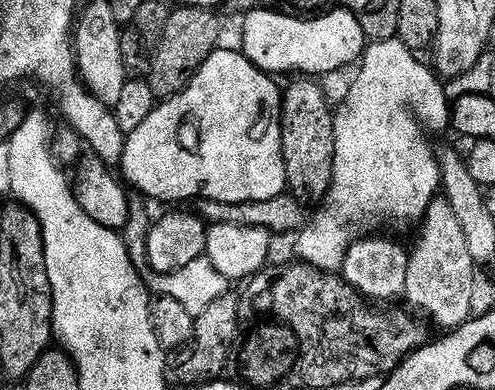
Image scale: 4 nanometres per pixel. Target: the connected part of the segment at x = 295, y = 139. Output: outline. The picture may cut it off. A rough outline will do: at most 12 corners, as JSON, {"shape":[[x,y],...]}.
{"shape":[[313,79],[281,99],[288,192],[321,203],[333,181],[334,110]]}

